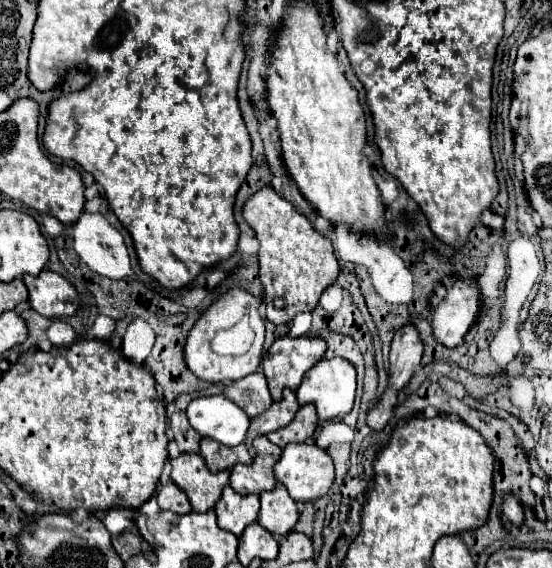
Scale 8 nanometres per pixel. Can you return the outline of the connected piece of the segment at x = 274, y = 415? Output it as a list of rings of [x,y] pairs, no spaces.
[[[286,389],[282,401],[272,403],[268,411],[264,411],[264,413],[258,415],[258,417],[254,417],[252,423],[250,423],[248,435],[246,435],[246,439],[244,439],[244,445],[248,447],[250,455],[252,455],[252,457],[256,455],[256,451],[254,451],[254,447],[252,447],[254,437],[258,437],[258,435],[268,435],[270,431],[276,431],[276,429],[286,427],[286,425],[296,417],[298,409],[300,409],[300,405],[298,405],[296,393],[294,393],[292,389]]]

